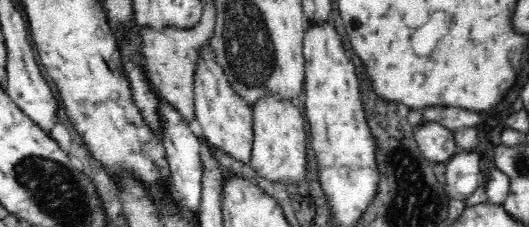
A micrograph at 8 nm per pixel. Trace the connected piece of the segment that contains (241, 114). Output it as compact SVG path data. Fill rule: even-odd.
M210 44L198 51L198 65L194 73L195 119L200 123L203 136L218 149L221 149L242 163L249 163L252 151L253 129L252 108L236 95L226 81L223 69L214 61Z

